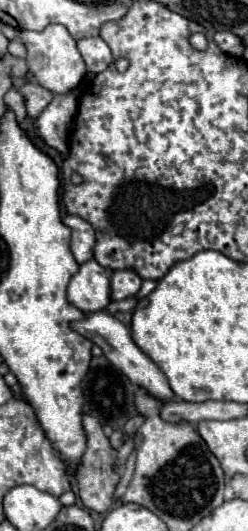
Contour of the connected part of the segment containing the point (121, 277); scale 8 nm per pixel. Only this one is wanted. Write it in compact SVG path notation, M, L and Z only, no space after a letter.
M116 270L112 274L112 300L124 300L136 296L142 286L142 278L134 270Z

